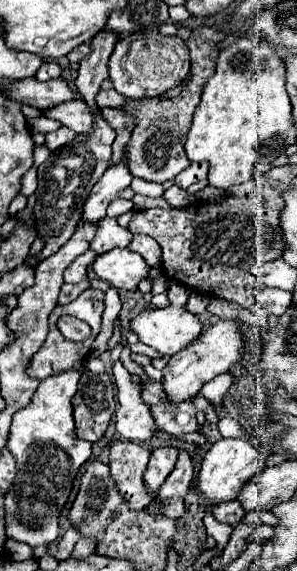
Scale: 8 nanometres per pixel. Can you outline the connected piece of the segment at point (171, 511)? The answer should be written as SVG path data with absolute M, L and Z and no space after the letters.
M177 497L175 501L167 501L165 503L165 515L171 519L179 519L185 513L185 501L181 497Z

